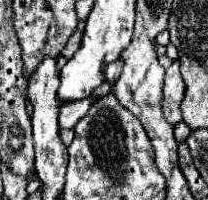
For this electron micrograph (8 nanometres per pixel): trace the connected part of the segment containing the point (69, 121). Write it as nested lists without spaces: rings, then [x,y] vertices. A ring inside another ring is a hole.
[[[88,98],[88,100],[78,100],[78,102],[62,106],[60,116],[58,116],[60,128],[74,128],[78,124],[78,120],[90,110],[90,106],[94,102],[96,102],[96,98]]]

